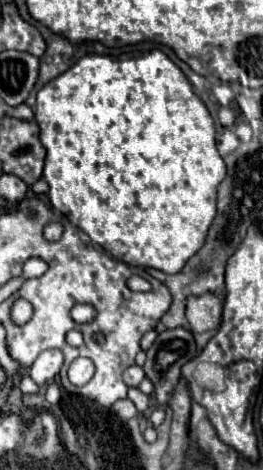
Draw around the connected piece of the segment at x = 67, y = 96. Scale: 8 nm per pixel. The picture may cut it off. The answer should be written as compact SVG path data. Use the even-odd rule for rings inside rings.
M152 50L140 56L124 56L124 60L114 60L108 55L87 55L74 64L70 70L60 74L58 78L50 80L40 92L36 100L36 122L42 128L42 144L46 148L46 162L44 162L44 178L50 186L48 198L50 204L60 210L74 226L84 230L92 242L100 244L108 254L116 260L122 260L130 266L148 266L162 270L166 274L176 274L194 256L200 246L204 244L206 232L216 216L216 188L226 176L226 164L216 150L216 130L214 120L204 106L204 102L194 92L194 86L182 74L182 70L162 52Z

